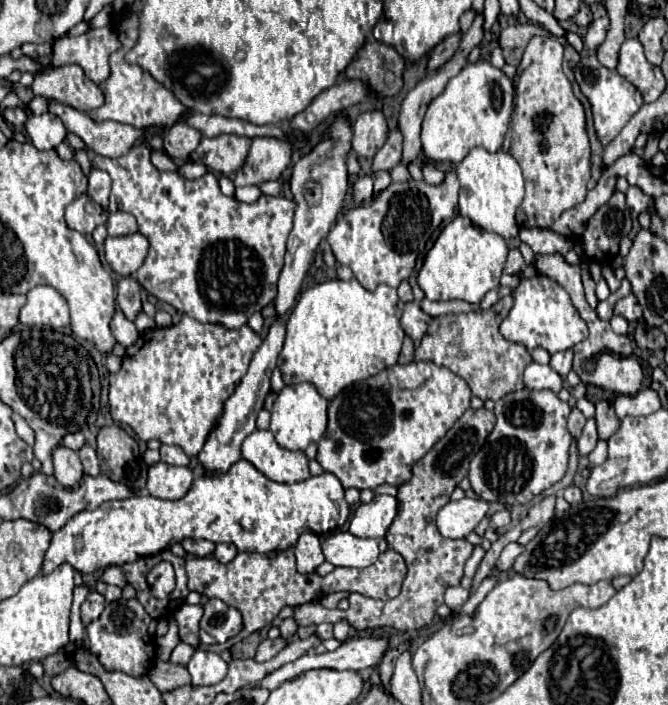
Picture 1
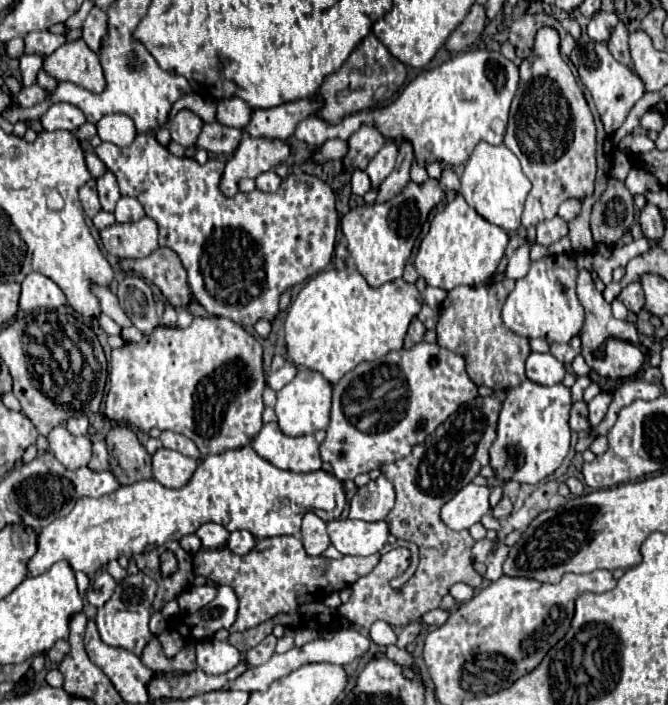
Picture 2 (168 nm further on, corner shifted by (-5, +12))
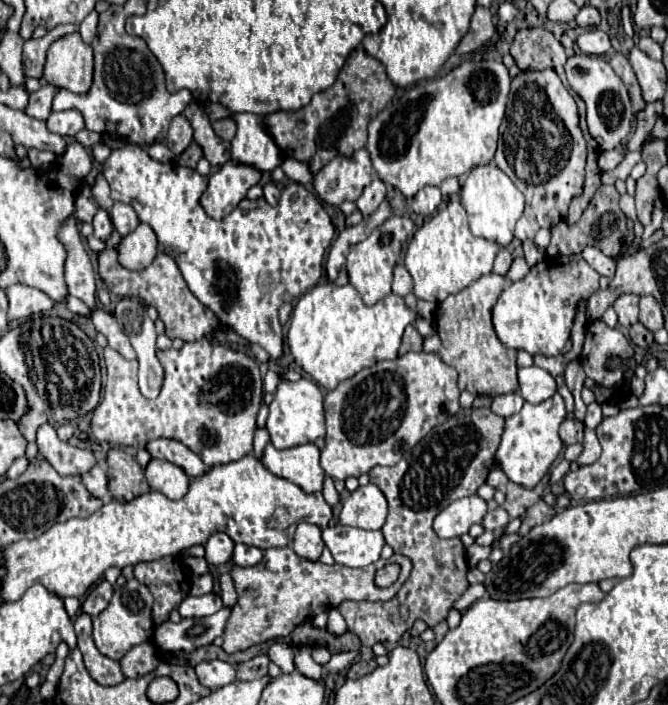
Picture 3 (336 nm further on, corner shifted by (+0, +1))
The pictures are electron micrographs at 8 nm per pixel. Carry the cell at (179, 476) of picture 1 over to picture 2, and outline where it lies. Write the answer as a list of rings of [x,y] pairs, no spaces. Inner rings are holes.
[[[160,448],[152,456],[152,476],[166,488],[182,488],[194,474],[198,462],[168,448]]]

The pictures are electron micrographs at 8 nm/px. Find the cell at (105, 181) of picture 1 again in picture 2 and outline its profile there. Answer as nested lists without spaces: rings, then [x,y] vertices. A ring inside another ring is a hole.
[[[106,172],[104,176],[98,178],[98,196],[100,196],[100,204],[104,212],[114,212],[114,206],[120,198],[120,190],[116,184],[116,178],[112,176],[112,172]]]

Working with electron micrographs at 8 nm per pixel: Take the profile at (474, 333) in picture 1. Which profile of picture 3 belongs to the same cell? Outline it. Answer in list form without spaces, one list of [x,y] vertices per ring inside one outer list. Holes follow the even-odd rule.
[[[489,273],[467,289],[449,295],[437,307],[437,333],[441,337],[439,357],[459,373],[459,389],[473,395],[505,395],[519,389],[517,383],[517,351],[505,347],[495,335],[491,311],[503,293],[507,279]]]

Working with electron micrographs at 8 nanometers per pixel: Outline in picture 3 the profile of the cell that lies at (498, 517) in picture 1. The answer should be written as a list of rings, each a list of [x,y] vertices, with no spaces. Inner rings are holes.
[[[497,507],[495,511],[489,511],[489,513],[485,515],[485,519],[483,519],[483,527],[485,527],[487,531],[499,531],[499,529],[503,529],[507,523],[509,523],[509,515],[507,515],[507,511],[505,511],[503,507]]]

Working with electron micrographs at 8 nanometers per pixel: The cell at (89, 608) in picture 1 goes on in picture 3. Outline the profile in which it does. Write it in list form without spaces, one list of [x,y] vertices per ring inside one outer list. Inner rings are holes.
[[[101,581],[101,583],[87,595],[87,599],[85,599],[85,603],[83,603],[81,609],[83,609],[85,613],[89,613],[91,617],[97,617],[97,615],[109,605],[111,595],[113,595],[111,583],[109,583],[109,581]]]

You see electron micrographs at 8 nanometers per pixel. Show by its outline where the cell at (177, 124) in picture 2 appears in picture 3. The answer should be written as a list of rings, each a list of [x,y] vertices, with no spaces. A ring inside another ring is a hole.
[[[177,115],[171,121],[169,133],[167,133],[167,147],[175,153],[181,155],[193,141],[193,129],[189,125],[189,121],[183,115]]]

